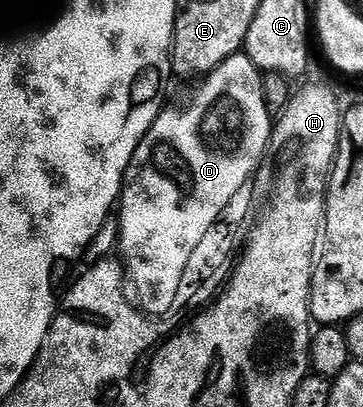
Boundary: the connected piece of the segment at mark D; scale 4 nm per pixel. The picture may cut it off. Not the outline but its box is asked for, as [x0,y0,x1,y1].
[120,54,272,308]

